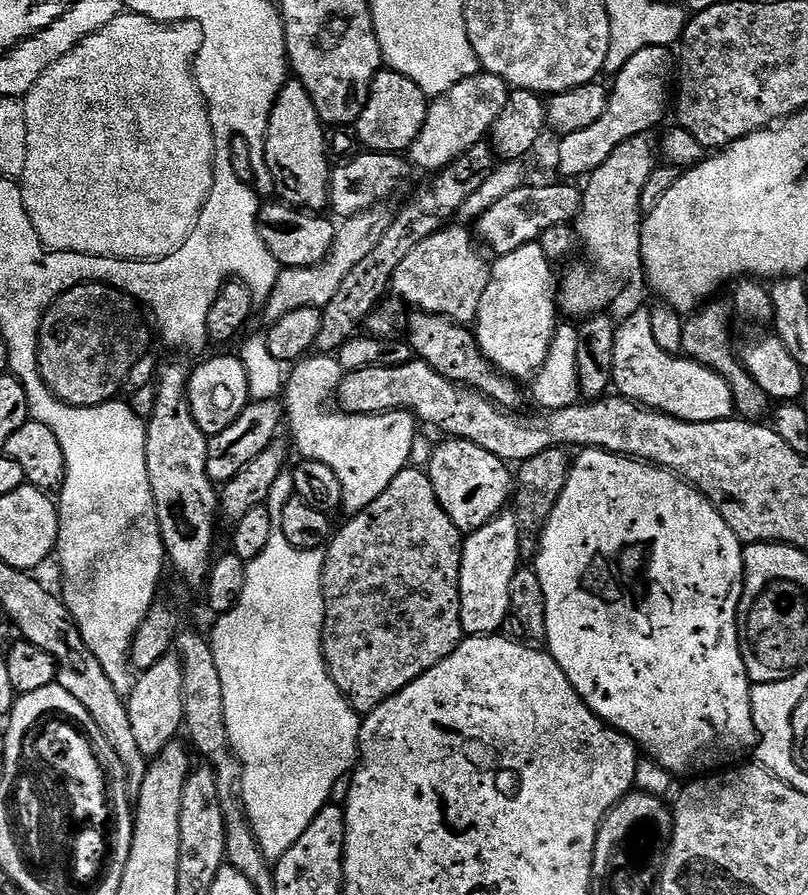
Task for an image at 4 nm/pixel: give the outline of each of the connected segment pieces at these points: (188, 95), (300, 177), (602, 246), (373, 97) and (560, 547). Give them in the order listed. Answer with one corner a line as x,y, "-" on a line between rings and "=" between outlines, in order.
136,13
114,18
94,35
88,35
65,57
43,71
31,90
23,97
26,114
26,164
18,179
26,214
43,242
53,252
77,252
119,260
161,260
174,254
190,238
200,217
202,206
212,189
214,134
208,117
204,95
198,90
194,75
194,59
202,46
201,27
193,20
162,24
=
292,78
276,95
272,113
268,119
268,133
264,143
263,163
276,183
276,192
281,201
305,212
320,214
329,207
328,186
330,183
330,161
324,145
326,128
310,94
=
652,134
635,136
626,142
622,142
622,146
618,146
610,154
610,158
606,158
606,162
602,162
602,166
598,166
587,177
586,183
583,185
583,209
575,221
574,227
579,243
584,244
584,248
588,251
588,256
593,260
592,265
576,264
573,268
568,268
558,280
558,308
561,313
564,312
568,316
580,316
579,318
587,318
605,311
607,304
612,304
620,296
620,291
631,282
637,275
642,272
642,261
640,259
640,225
642,223
642,213
640,211
640,199
642,198
642,190
646,186
646,182
650,178
652,171
658,166
658,140
=
381,70
372,79
372,85
368,91
368,100
359,118
356,119
354,131
357,140
369,152
390,152
393,154
404,154
411,149
413,142
418,138
422,126
426,122
428,113
429,97
410,78
391,70
=
590,448
577,456
580,457
571,461
568,481
540,534
540,548
534,557
538,582
542,582
542,594
546,594
547,651
551,652
558,666
562,666
566,678
570,678
574,690
584,699
588,709
605,724
632,739
637,749
647,753
673,777
692,778
743,761
747,757
744,755
755,749
758,739
752,717
752,684
746,674
744,655
740,652
740,631
736,625
740,596
744,592
745,545
697,488
667,468
615,456
603,448

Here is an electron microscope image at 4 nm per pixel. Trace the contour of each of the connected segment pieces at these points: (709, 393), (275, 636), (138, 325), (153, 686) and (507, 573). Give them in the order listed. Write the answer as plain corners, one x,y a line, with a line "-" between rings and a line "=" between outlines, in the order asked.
647,307
640,308
633,316
619,321
614,342
614,366
612,367
612,382
615,391
627,400
634,400
653,412
664,412
686,422
718,422
731,420
734,416
731,386
712,369
696,360
687,359
683,355
662,350
658,342
654,342
654,330
650,330
651,311
=
278,530
270,534
270,542
266,542
266,550
258,554
258,558
247,561
246,586
242,586
242,598
229,610
219,617
220,620
212,628
210,643
214,662
218,662
218,674
222,678
222,698
225,700
225,724
229,736
229,746
236,760
242,768
242,796
244,810
248,824
252,828
253,836
257,840
261,852
268,862
275,862
302,838
306,826
314,822
318,810
322,810
329,804
334,790
334,782
338,778
348,776
358,763
360,751
360,722
361,713
356,712
350,706
350,702
338,690
334,678
328,674
328,667
324,661
322,650
322,634
324,633
324,591
322,590
322,574
324,566
321,563
322,556
319,551
307,552
301,548
290,546
284,535
=
79,284
63,292
46,309
40,323
36,353
48,389
75,408
97,408
119,397
131,368
150,352
143,315
137,301
111,284
=
169,654
154,662
147,670
135,677
131,692
126,697
130,714
130,727
138,742
138,750
146,757
157,756
168,744
181,735
184,725
182,666
180,657
=
505,510
486,526
467,533
460,563
460,617
468,636
491,636
505,627
510,606
510,582
521,567
515,511

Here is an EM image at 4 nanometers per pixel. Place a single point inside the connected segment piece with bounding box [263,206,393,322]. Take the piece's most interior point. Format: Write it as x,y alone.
297,288

